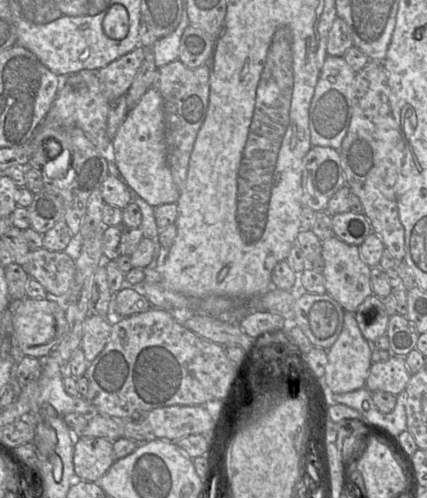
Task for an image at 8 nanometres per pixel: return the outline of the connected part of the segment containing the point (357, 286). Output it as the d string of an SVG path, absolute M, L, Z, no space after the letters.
M336 236L322 242L321 256L324 260L322 274L325 279L326 293L335 299L345 311L355 314L358 306L373 294L371 270L361 258L359 247L349 245Z

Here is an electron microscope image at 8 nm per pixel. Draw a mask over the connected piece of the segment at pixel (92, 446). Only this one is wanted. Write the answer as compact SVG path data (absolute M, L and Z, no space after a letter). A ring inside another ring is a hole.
M76 436L73 465L81 481L96 482L115 463L113 441L105 438Z

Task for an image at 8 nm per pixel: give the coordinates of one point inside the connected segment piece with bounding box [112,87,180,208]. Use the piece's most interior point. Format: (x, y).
(139, 146)

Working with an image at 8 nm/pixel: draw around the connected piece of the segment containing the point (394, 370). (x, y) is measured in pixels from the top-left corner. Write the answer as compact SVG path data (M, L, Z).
M391 355L384 362L372 363L365 387L371 392L385 391L397 396L405 391L411 376L405 356Z

